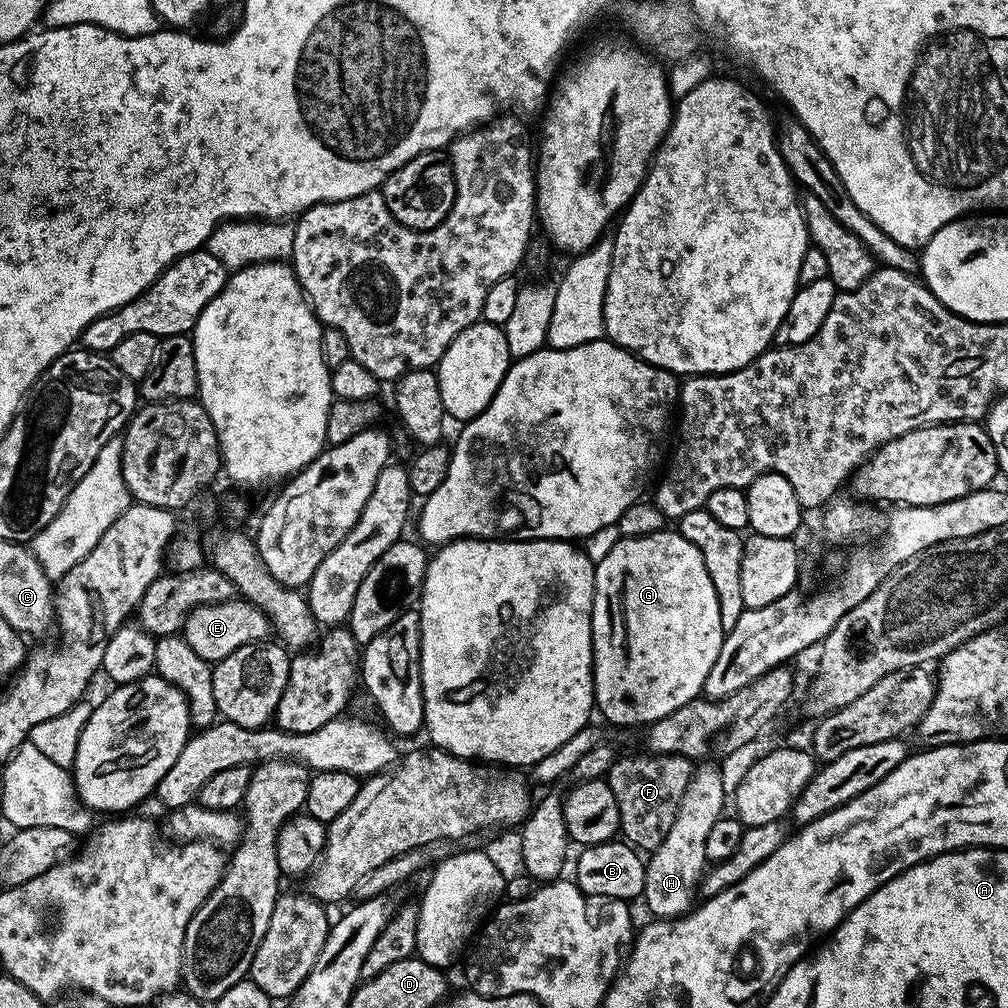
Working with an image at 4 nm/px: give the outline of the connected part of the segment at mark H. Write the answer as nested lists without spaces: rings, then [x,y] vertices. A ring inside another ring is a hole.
[[[704,762],[695,769],[690,786],[686,786],[686,794],[682,798],[682,806],[678,810],[678,818],[674,818],[674,826],[670,826],[670,834],[650,853],[644,870],[644,894],[642,903],[653,913],[653,917],[671,920],[685,916],[697,903],[698,889],[709,863],[706,854],[706,837],[714,822],[725,815],[724,808],[724,776],[717,765]]]

